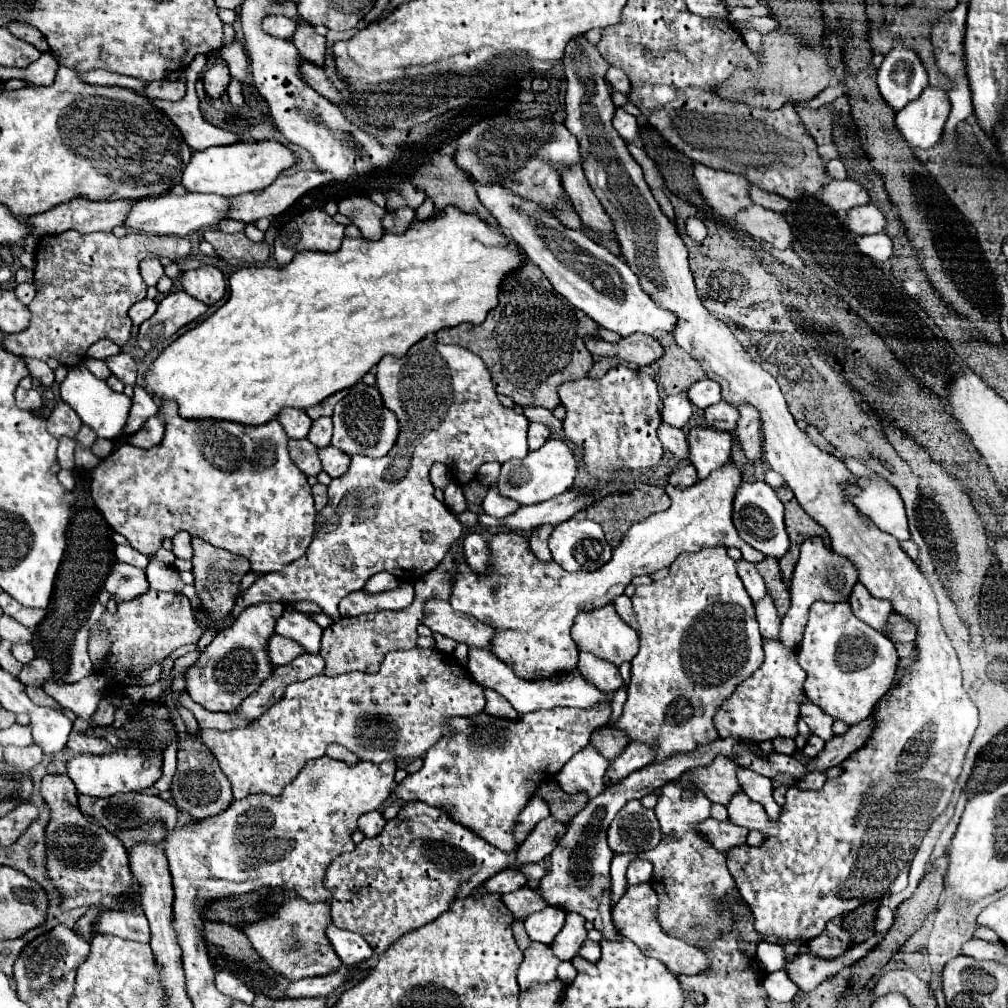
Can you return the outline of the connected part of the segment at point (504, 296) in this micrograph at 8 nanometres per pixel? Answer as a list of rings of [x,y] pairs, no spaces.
[[[527,259],[519,271],[507,275],[503,281],[499,305],[487,315],[485,323],[461,323],[451,329],[441,329],[437,341],[461,345],[479,355],[491,373],[497,393],[511,397],[521,407],[537,405],[553,411],[561,403],[557,387],[565,381],[587,377],[593,365],[593,357],[585,347],[585,337],[589,335],[599,337],[597,323],[569,305],[541,269]]]

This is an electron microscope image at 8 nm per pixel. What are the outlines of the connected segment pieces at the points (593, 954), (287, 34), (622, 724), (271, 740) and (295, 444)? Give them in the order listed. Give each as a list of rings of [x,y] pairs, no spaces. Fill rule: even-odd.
[[[585,941],[585,943],[583,943],[583,947],[581,947],[581,951],[579,951],[579,955],[581,955],[581,957],[585,957],[587,961],[595,963],[595,961],[601,957],[601,947],[599,947],[599,943]]]
[[[283,15],[265,17],[265,21],[261,21],[261,23],[263,23],[265,33],[269,33],[271,37],[279,37],[279,39],[291,39],[293,31],[297,29],[297,23]]]
[[[727,547],[681,553],[673,561],[665,579],[639,585],[631,601],[641,627],[641,649],[631,661],[627,703],[615,727],[623,729],[629,735],[629,741],[641,741],[657,747],[655,761],[665,761],[677,753],[693,753],[697,747],[719,737],[713,725],[717,709],[731,697],[733,689],[737,689],[745,677],[751,677],[761,667],[761,661],[765,659],[753,601],[749,601],[749,595],[745,593],[735,561],[727,555]]]
[[[409,649],[409,651],[391,651],[385,655],[385,661],[381,665],[381,671],[379,673],[349,673],[349,675],[337,675],[337,677],[327,677],[327,675],[317,675],[317,677],[311,677],[307,681],[299,681],[299,683],[293,683],[285,689],[285,695],[279,703],[275,703],[263,717],[255,719],[255,723],[251,727],[245,727],[245,729],[235,729],[235,731],[213,731],[213,729],[203,729],[201,731],[201,737],[205,741],[205,745],[213,751],[213,755],[217,757],[219,761],[219,767],[221,771],[227,775],[231,787],[233,787],[233,797],[235,799],[245,799],[247,795],[251,793],[269,793],[273,797],[277,797],[285,785],[289,785],[297,773],[303,769],[303,765],[311,759],[317,759],[317,757],[323,757],[325,755],[325,749],[327,745],[331,743],[339,743],[343,747],[347,747],[349,751],[353,751],[359,759],[363,761],[373,761],[373,763],[381,763],[385,759],[409,759],[409,757],[423,757],[429,747],[433,747],[437,743],[437,739],[443,737],[445,733],[445,727],[447,727],[447,721],[453,719],[453,717],[471,717],[471,715],[477,715],[481,713],[485,707],[485,689],[481,685],[477,685],[477,681],[469,679],[467,677],[467,669],[459,665],[459,661],[453,657],[453,655],[445,655],[445,653],[439,653],[437,649]]]
[[[289,439],[289,455],[305,475],[319,475],[321,473],[321,461],[317,457],[317,447],[311,441]]]

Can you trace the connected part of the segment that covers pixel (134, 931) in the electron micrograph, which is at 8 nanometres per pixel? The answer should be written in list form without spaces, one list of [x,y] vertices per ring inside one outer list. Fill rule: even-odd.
[[[103,911],[99,915],[99,931],[123,939],[149,943],[149,923],[143,913],[135,911]]]

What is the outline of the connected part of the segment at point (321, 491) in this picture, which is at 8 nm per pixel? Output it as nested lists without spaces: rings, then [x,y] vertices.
[[[317,483],[313,487],[313,497],[315,497],[315,509],[321,511],[327,505],[327,487],[321,485],[321,483]]]

